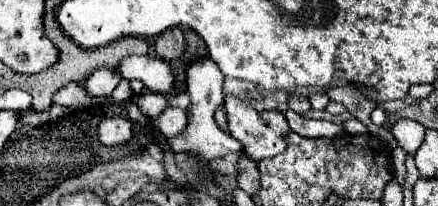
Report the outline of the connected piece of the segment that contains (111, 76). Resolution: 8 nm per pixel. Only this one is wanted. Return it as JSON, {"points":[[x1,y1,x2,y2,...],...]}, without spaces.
{"points":[[100,69,94,71,88,81,84,81,84,87,92,93,92,95,108,95,112,93,112,89,116,89,116,85,120,83,120,71,118,69]]}

